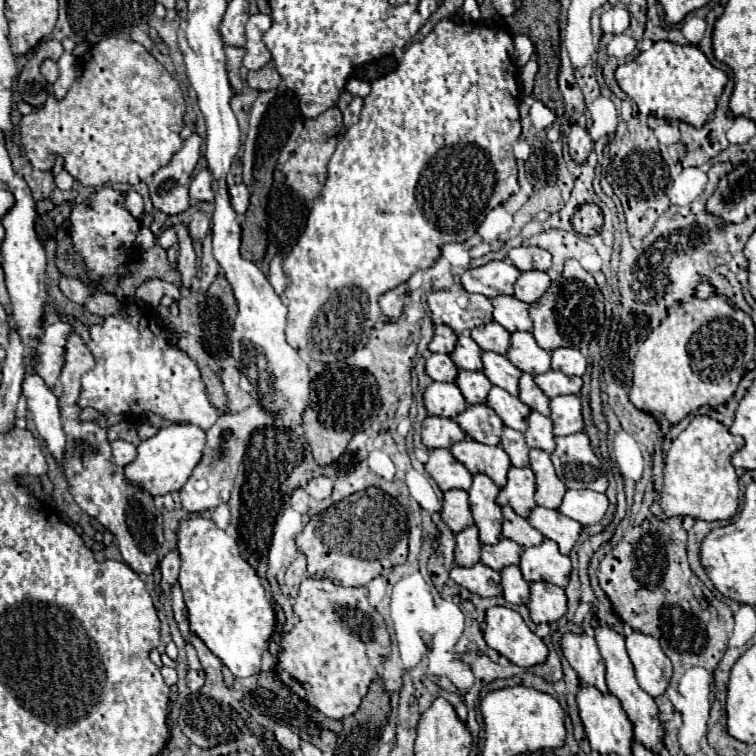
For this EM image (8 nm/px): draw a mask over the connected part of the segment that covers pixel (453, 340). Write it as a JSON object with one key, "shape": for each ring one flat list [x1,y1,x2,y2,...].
{"shape":[[441,324,441,326,435,326,435,336,429,344,429,350,431,352,443,352,443,354,451,354,455,350,455,344,457,344,457,334,453,332,453,328]]}

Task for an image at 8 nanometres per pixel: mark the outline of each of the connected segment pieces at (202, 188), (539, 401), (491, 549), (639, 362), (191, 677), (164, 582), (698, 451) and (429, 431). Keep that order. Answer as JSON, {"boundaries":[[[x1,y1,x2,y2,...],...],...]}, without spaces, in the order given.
{"boundaries":[[[201,170,193,182,191,182,191,188,189,188,189,196,193,200,201,200,201,202,213,202,213,190,211,190,211,182,213,178,209,176,209,170]],[[523,374,521,380,519,380,519,400,523,404,527,404,531,410,537,410,539,414,543,416,549,416,551,414,551,408,549,408,549,398,541,392,541,388,537,388,535,380,531,374]],[[501,538,499,544,495,546,489,546,489,544,483,546,481,562,493,570,503,570,511,564,519,564,521,552,523,552,523,546,519,546,509,538]],[[715,294,707,300,693,296,691,300,681,302,673,316,667,316,639,346,633,358,633,388,629,400,643,412,665,416,671,424,681,422,689,412,701,406,715,408,725,404,735,394,745,372,745,366,741,366,741,360,745,360,745,328,753,328,749,314,731,306,725,296]],[[197,670,187,672,187,686,189,686,191,692,197,692,203,684,205,684,205,674,203,672,197,672]],[[169,550,161,562,159,562,159,570,161,570,161,590,169,592,173,582,177,580,179,576,179,566,181,566,181,558,179,558,179,552,177,550]],[[695,416,691,424,673,440,665,456,665,482,661,490,661,506,667,516,693,516,701,520,729,520,739,506,737,472,731,464,733,452,743,444,727,426,709,418]],[[427,416,423,422,423,444,429,450,435,448,451,448,453,444,467,438,467,434,459,428,457,422,441,416]]]}

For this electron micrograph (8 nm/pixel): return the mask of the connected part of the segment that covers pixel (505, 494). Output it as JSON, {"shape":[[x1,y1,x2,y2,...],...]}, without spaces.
{"shape":[[511,468,509,482,497,496,499,506,511,506,521,518,529,518,535,502,535,474,531,468]]}

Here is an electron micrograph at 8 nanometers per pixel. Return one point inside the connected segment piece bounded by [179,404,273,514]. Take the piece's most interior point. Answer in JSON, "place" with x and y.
{"place":[212,480]}

